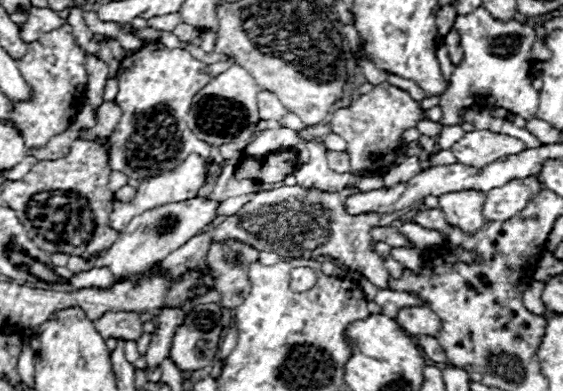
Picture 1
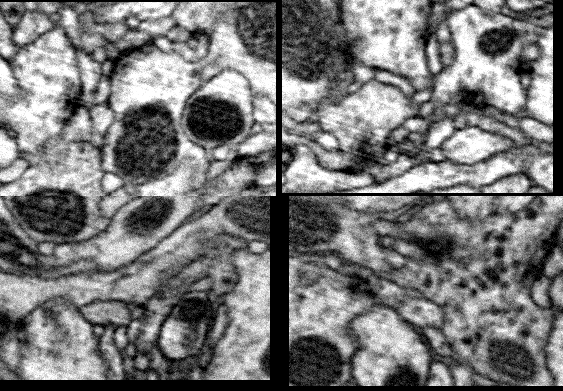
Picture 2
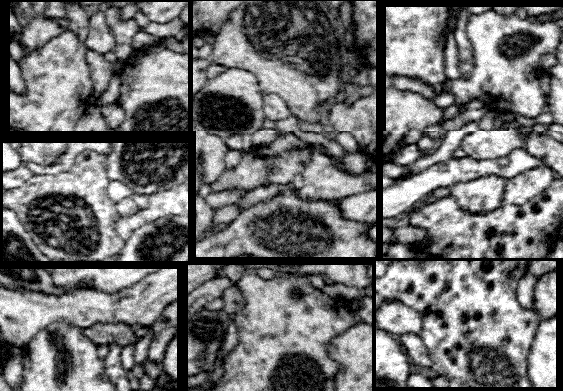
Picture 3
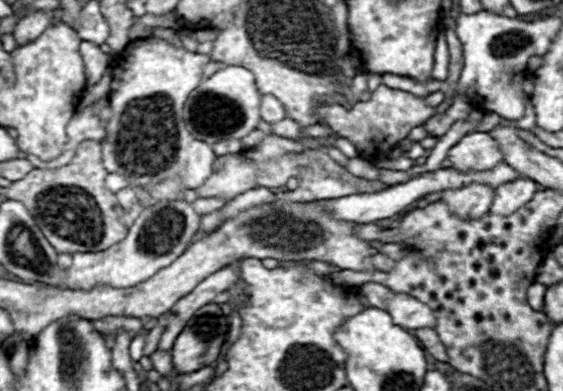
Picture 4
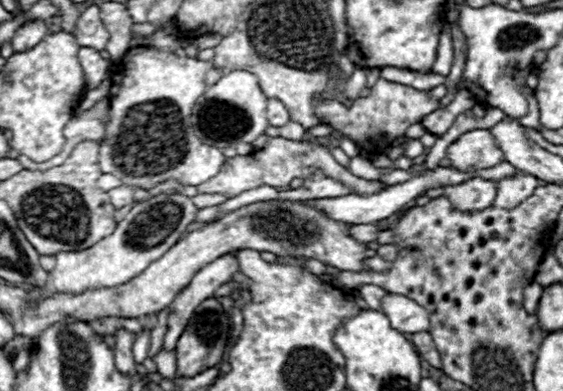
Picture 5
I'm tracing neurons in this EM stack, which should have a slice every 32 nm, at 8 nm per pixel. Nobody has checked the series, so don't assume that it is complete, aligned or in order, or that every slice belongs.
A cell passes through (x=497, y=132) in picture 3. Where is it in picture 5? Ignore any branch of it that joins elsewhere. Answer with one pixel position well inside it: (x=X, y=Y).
(x=476, y=150)

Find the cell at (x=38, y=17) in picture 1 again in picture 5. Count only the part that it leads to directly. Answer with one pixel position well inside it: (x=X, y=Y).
(x=30, y=35)

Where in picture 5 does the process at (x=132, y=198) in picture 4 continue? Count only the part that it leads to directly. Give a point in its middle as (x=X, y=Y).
(x=123, y=195)

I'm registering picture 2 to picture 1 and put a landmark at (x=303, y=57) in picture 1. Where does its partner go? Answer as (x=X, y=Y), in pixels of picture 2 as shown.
(x=293, y=54)

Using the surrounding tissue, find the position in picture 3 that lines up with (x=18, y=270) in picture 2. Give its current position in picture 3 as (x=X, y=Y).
(x=20, y=286)

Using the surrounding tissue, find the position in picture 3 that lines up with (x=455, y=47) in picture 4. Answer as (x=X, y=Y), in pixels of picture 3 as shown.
(x=465, y=47)

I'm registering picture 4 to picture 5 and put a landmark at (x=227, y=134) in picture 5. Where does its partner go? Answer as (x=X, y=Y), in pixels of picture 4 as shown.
(x=217, y=129)

